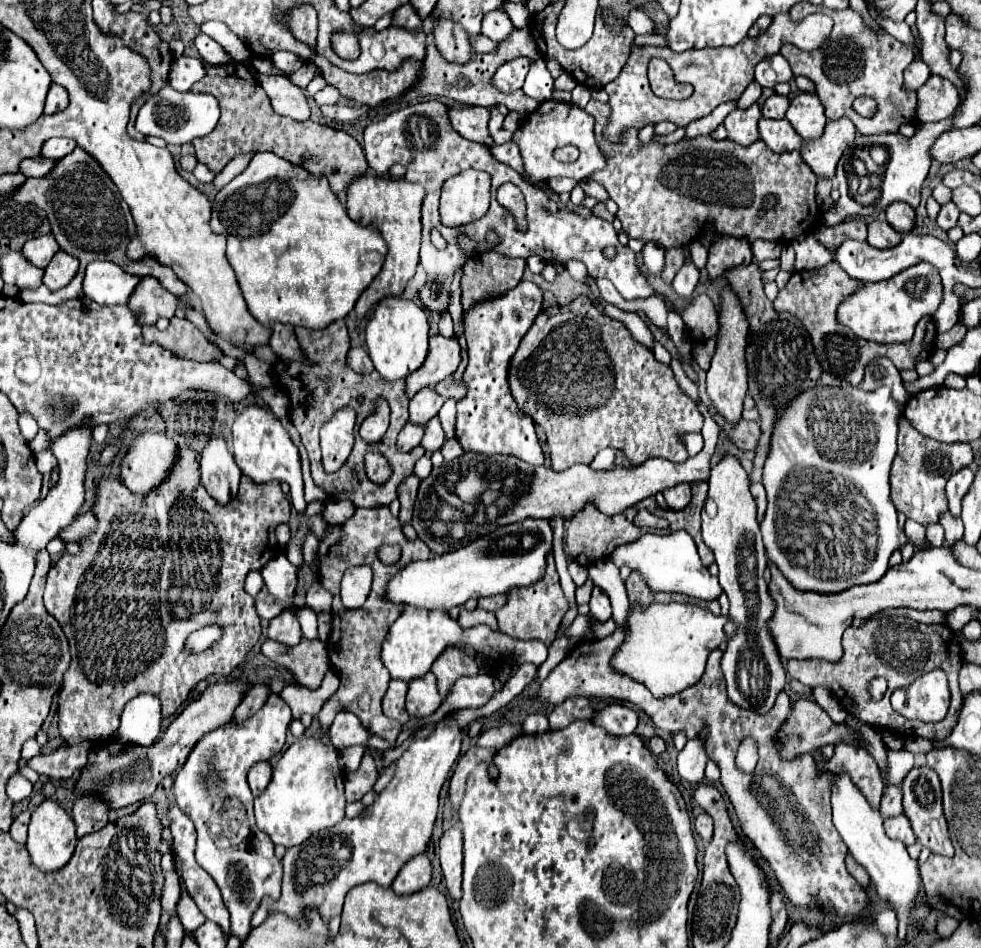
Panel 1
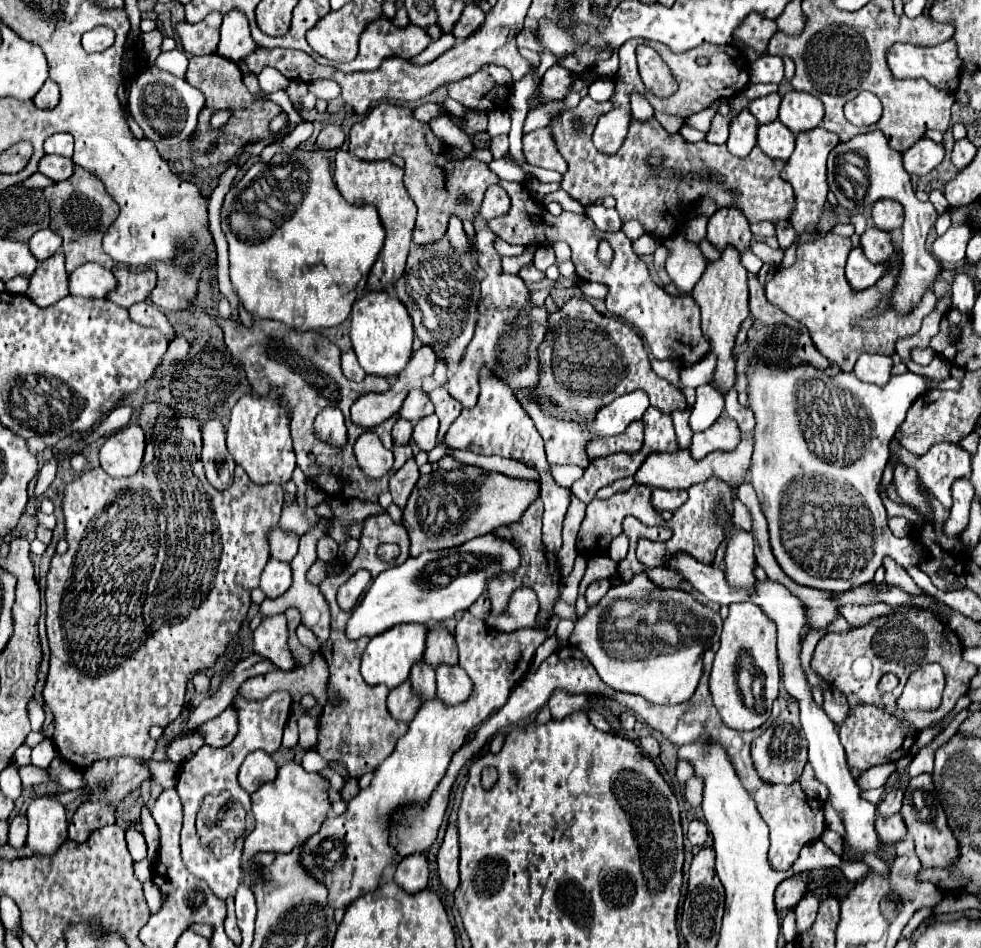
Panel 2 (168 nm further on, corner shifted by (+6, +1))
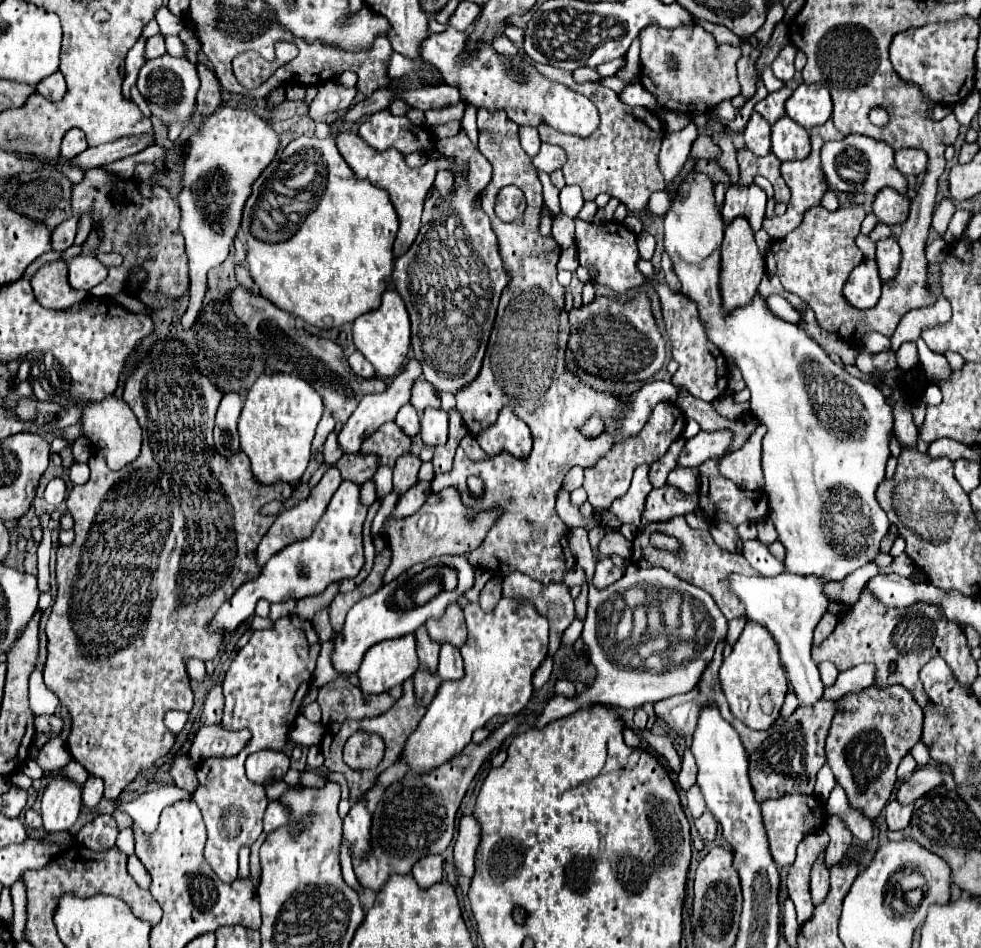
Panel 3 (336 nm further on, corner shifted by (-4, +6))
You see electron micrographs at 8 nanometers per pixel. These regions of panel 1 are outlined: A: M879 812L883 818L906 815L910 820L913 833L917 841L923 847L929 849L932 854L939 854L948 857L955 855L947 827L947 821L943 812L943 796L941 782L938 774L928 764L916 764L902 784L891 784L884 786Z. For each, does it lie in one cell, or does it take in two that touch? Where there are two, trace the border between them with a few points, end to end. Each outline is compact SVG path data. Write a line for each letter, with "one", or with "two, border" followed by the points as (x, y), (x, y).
A: two, border (898, 785), (902, 793), (903, 813)

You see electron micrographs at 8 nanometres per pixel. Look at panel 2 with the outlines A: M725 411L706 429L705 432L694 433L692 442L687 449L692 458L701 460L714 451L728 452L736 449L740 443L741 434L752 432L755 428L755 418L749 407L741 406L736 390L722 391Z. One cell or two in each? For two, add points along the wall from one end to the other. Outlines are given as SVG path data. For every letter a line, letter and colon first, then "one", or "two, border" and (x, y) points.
A: two, border (723, 412), (735, 422), (741, 433)

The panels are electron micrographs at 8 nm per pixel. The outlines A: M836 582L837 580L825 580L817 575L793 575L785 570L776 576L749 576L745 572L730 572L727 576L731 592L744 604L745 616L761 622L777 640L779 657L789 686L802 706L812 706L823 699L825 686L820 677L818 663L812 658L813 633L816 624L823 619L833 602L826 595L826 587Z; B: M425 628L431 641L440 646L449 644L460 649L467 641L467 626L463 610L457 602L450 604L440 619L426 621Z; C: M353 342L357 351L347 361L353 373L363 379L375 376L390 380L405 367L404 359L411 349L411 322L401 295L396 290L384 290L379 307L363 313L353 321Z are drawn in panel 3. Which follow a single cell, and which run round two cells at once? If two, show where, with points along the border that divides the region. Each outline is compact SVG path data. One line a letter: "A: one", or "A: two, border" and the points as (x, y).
A: one
B: one
C: two, border (357, 349), (373, 367), (375, 375)

